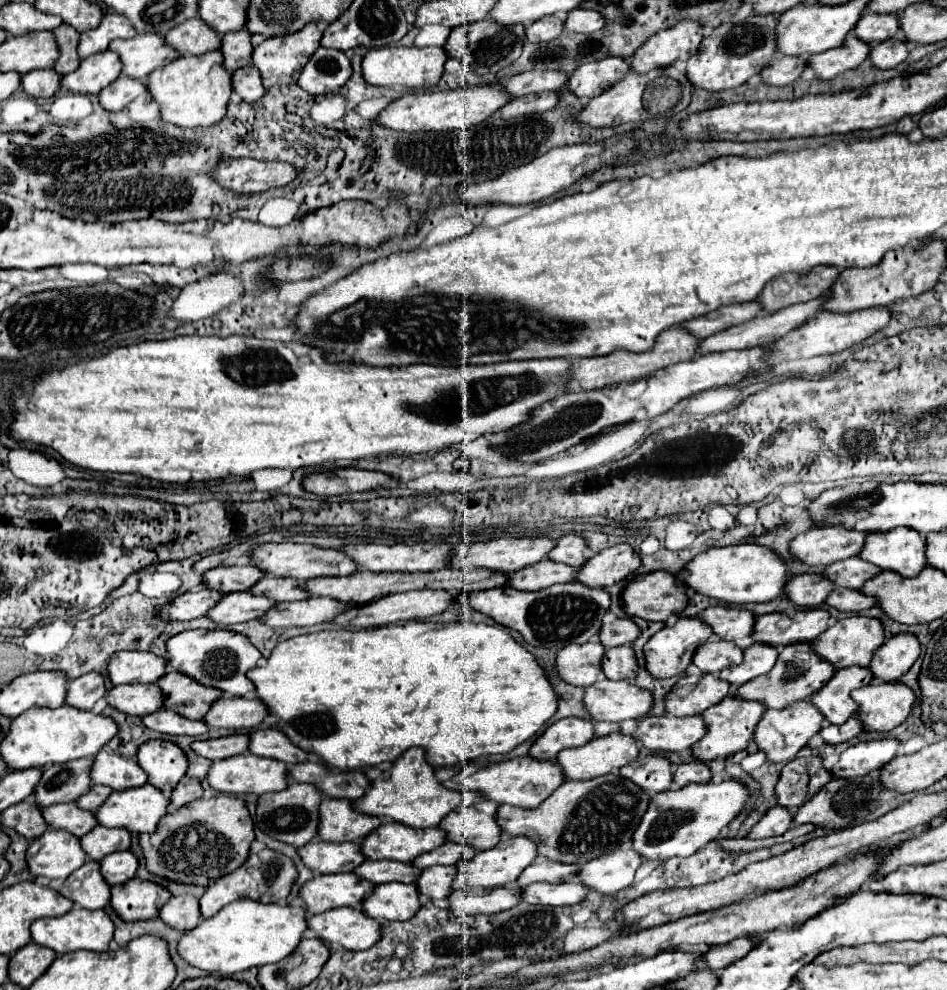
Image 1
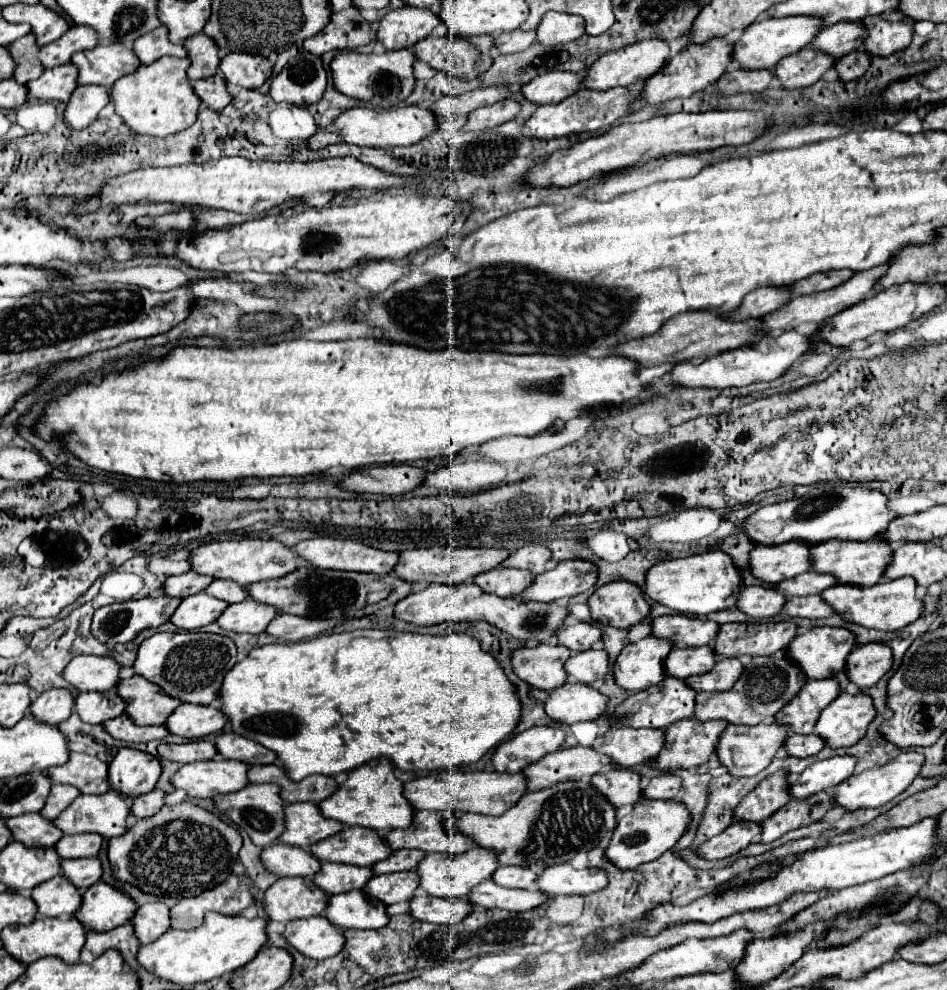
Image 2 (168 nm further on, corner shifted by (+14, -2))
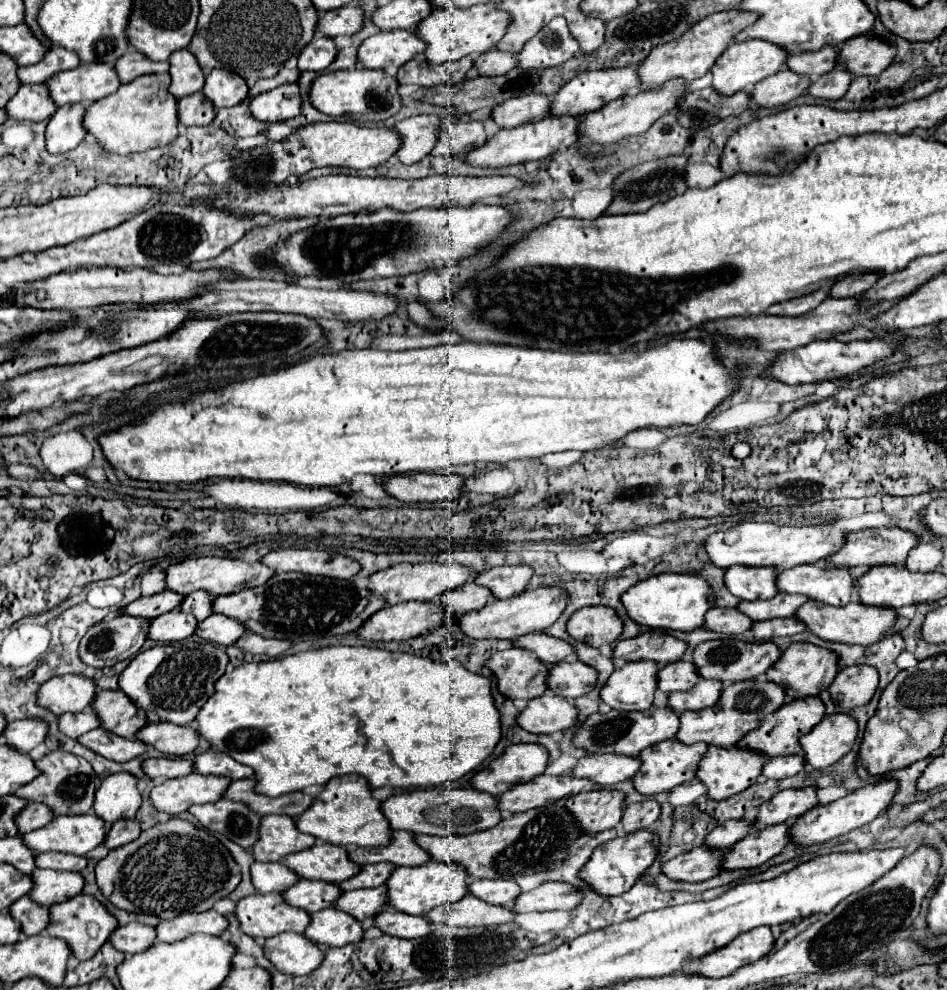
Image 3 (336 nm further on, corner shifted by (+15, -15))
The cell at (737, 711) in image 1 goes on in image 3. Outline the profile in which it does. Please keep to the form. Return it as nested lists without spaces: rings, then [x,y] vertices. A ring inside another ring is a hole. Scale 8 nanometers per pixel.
[[[674,738],[646,748],[644,752],[640,752],[642,766],[640,766],[638,774],[634,776],[634,788],[644,796],[654,796],[660,792],[668,792],[668,790],[672,790],[684,782],[690,782],[696,776],[696,764],[700,764],[706,750],[708,750],[708,744],[686,746]]]

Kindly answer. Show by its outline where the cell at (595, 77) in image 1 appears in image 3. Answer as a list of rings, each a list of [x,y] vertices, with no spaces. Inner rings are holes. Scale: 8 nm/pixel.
[[[528,92],[496,106],[492,112],[492,120],[500,128],[516,128],[526,122],[546,118],[548,104],[552,104],[552,96],[544,96],[544,92]]]

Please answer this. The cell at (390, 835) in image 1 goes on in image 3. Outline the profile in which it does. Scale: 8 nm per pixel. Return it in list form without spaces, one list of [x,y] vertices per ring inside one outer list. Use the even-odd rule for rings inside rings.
[[[316,844],[308,850],[290,854],[284,858],[284,864],[288,864],[288,868],[292,868],[300,878],[334,884],[356,876],[360,870],[360,866],[348,860],[348,850],[334,844]]]

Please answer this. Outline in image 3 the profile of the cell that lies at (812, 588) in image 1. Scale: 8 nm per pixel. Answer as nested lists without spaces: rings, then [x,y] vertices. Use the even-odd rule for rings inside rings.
[[[710,608],[706,614],[706,626],[724,634],[744,634],[752,624],[754,620],[748,620],[748,616],[736,612],[736,608]]]

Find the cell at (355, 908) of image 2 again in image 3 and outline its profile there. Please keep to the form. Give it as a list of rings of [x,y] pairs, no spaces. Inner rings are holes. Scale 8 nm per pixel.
[[[326,908],[312,914],[304,936],[318,946],[346,946],[360,942],[364,938],[364,928],[354,916],[338,908]]]

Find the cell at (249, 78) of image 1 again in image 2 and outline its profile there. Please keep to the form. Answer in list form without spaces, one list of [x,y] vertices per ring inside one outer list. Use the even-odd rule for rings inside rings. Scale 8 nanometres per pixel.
[[[215,73],[209,79],[199,79],[193,83],[195,95],[213,111],[221,111],[231,103],[231,95],[227,93],[227,83],[221,79],[219,73]]]

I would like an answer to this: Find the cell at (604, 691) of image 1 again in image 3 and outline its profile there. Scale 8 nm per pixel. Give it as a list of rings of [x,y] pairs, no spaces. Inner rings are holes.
[[[544,694],[528,702],[520,712],[518,724],[534,734],[562,732],[578,724],[578,708],[556,694]]]

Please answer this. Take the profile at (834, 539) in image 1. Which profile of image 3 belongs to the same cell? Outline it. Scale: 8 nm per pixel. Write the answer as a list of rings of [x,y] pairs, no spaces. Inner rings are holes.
[[[742,564],[726,570],[728,590],[742,600],[766,600],[776,596],[776,568],[744,568]]]

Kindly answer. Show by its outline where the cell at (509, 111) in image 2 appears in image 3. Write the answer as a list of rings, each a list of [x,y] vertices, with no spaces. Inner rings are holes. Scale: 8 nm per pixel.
[[[448,122],[440,132],[440,140],[432,150],[432,156],[448,156],[448,158],[464,158],[472,148],[480,148],[480,144],[488,142],[488,134],[482,122]]]

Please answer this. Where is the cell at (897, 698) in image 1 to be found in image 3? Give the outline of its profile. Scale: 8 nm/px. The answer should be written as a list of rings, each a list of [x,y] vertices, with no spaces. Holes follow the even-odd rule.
[[[832,714],[800,738],[806,762],[816,768],[828,768],[842,760],[858,738],[858,722],[850,714]]]

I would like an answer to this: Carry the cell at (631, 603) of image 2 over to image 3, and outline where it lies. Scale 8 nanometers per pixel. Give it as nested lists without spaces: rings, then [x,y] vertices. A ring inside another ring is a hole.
[[[588,606],[576,610],[568,620],[568,632],[572,638],[590,646],[604,646],[618,640],[622,634],[622,620],[610,606]]]

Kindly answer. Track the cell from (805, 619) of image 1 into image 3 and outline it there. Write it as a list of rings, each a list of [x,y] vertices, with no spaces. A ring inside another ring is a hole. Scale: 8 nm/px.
[[[734,638],[726,640],[710,640],[702,642],[692,652],[694,664],[702,678],[722,680],[722,682],[738,682],[738,680],[752,680],[764,674],[776,660],[780,660],[782,650],[774,642],[742,642]]]

